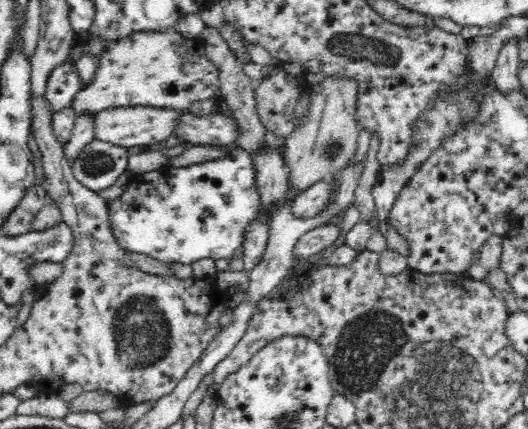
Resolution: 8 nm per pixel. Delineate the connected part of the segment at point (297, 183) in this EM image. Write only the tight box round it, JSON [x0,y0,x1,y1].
[284,77,358,190]

